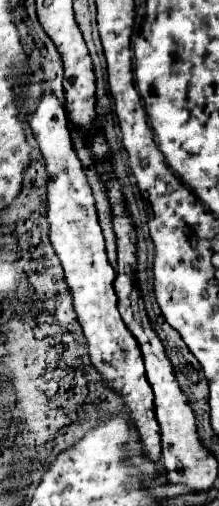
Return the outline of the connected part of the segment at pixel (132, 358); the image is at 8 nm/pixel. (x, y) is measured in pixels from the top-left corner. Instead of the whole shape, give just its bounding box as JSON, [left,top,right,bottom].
[29,90,161,462]

